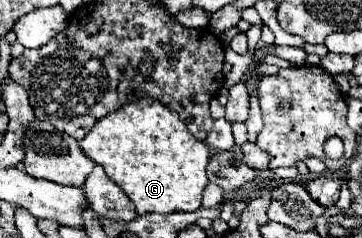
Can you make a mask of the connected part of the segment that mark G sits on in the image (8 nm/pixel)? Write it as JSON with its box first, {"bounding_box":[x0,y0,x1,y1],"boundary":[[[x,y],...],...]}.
{"bounding_box":[79,98,209,214],"boundary":[[[141,98],[125,108],[115,110],[113,114],[103,116],[95,122],[95,126],[89,130],[89,134],[79,142],[81,150],[99,166],[103,166],[105,174],[129,196],[129,200],[135,204],[137,214],[171,214],[171,212],[193,212],[201,206],[201,194],[207,186],[207,162],[209,162],[209,146],[205,142],[199,142],[191,136],[185,122],[169,110],[163,102],[157,102],[155,98]]]}

